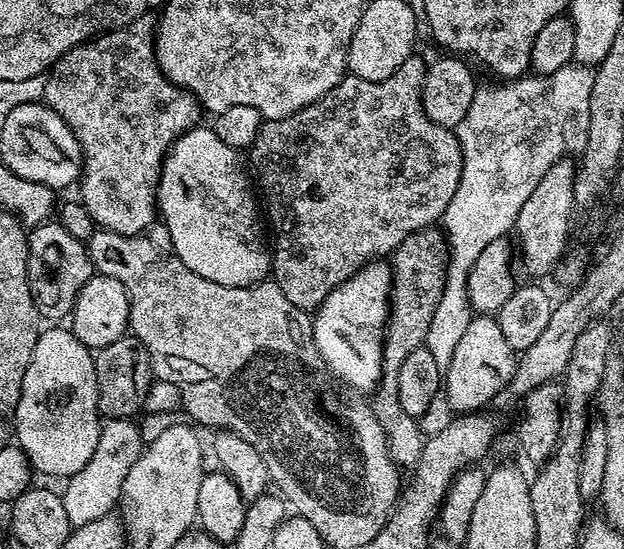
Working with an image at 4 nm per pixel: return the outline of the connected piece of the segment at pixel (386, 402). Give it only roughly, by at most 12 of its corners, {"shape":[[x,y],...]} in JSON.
{"shape":[[440,228],[390,255],[384,377],[370,398],[397,467],[426,441],[398,404],[398,370],[424,345],[448,272]]}

